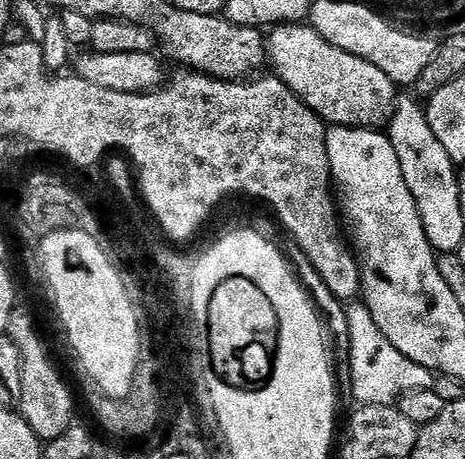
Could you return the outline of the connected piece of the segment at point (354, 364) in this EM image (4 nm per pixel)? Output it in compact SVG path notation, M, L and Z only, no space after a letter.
M364 303L350 304L348 309L345 321L349 324L349 369L353 372L353 397L357 403L392 405L400 402L406 393L434 388L434 370L424 369L395 348L383 331L379 331L371 311Z

